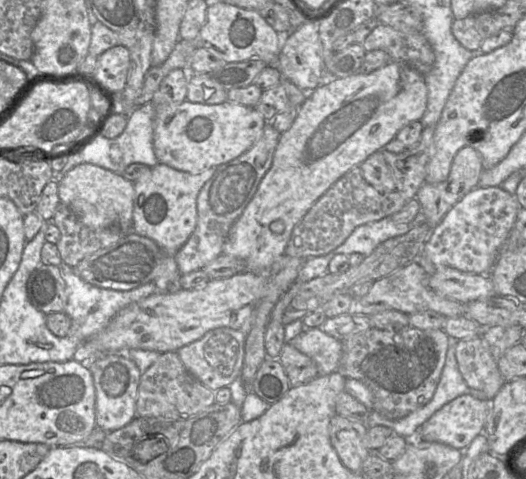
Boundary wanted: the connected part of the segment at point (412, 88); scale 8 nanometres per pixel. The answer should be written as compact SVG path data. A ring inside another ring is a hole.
M390 61L383 67L368 74L356 73L344 78L337 78L325 85L317 86L313 93L298 107L298 114L291 127L280 134L280 138L274 152L270 169L261 180L256 193L248 203L241 216L232 225L227 240L223 247L223 254L242 259L245 262L246 271L252 273L265 273L281 256L285 255L286 246L294 227L301 221L315 202L350 169L365 161L371 154L384 149L384 146L396 137L396 134L407 124L420 121L427 107L427 86L424 76L403 62ZM279 222L283 225L282 233L273 233L271 224Z

